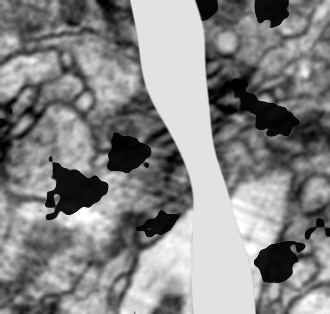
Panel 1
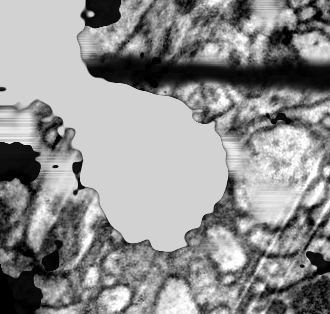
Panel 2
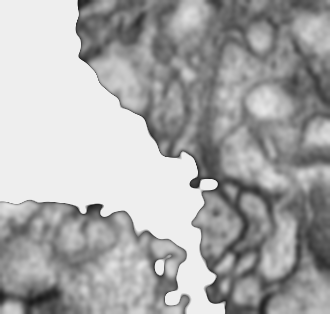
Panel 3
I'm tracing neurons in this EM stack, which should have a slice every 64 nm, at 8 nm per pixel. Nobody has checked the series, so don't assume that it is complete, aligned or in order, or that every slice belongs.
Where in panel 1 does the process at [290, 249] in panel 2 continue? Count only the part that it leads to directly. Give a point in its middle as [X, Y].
[67, 88]

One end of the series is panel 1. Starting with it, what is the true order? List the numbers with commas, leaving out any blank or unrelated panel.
1, 3, 2

